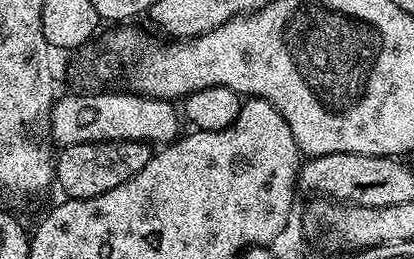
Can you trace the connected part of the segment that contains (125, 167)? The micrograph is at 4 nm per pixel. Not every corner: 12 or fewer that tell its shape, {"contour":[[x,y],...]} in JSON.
{"contour":[[145,141],[67,145],[54,163],[70,199],[104,195],[148,163]]}

